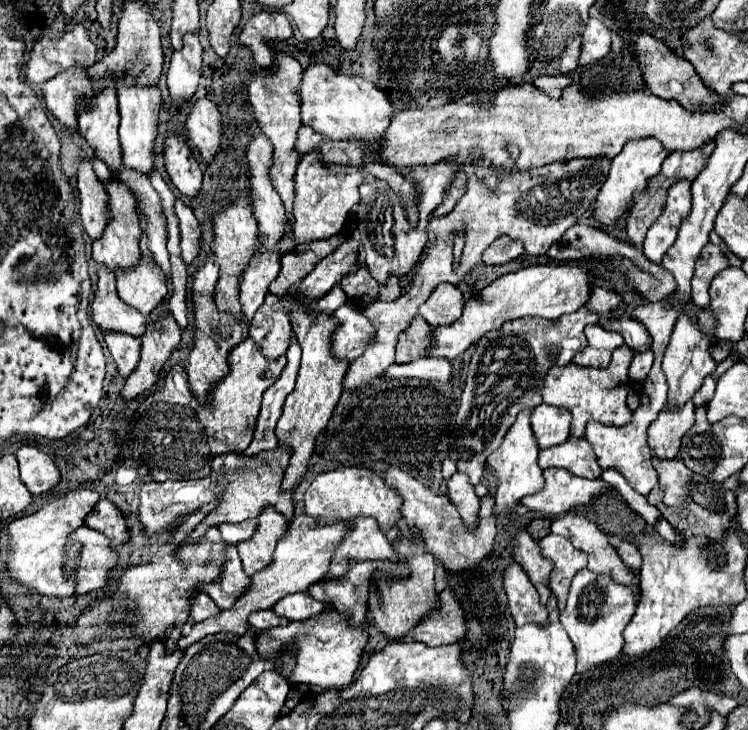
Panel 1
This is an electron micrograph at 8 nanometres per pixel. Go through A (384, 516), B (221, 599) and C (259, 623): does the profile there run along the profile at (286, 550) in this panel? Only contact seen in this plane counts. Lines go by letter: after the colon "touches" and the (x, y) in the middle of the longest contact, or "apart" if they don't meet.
A: touches (311, 515)
B: touches (240, 595)
C: touches (256, 611)

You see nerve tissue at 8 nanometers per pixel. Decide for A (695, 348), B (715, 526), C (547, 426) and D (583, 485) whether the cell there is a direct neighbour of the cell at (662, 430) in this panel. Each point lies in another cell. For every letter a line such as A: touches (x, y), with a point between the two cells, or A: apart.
A: touches (680, 407)
B: touches (665, 459)
C: apart
D: apart

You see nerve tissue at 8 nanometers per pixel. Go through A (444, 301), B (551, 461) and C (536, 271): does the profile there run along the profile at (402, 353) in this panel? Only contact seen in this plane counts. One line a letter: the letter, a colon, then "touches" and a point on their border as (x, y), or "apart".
A: touches (425, 320)
B: apart
C: touches (430, 341)

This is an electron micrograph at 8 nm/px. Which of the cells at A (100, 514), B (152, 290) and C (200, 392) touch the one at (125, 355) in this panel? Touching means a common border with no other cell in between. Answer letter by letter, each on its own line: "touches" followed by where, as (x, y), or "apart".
A: apart
B: apart
C: apart

